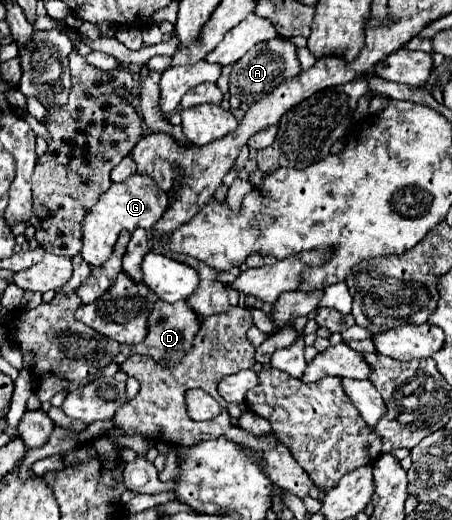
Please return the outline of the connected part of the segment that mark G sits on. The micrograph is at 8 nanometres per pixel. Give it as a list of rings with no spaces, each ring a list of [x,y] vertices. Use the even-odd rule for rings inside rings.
[[[133,174],[121,184],[113,182],[113,186],[99,198],[99,202],[91,208],[89,216],[83,222],[83,260],[91,266],[101,266],[109,260],[109,254],[113,254],[113,246],[119,238],[119,232],[133,232],[135,228],[151,230],[155,222],[163,216],[167,206],[167,192],[163,192],[149,176]]]

